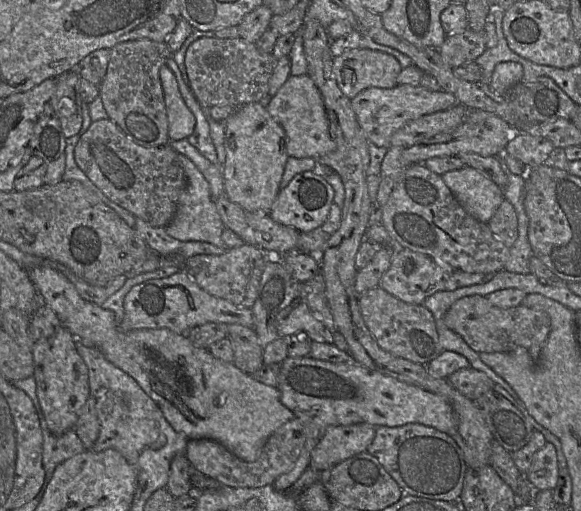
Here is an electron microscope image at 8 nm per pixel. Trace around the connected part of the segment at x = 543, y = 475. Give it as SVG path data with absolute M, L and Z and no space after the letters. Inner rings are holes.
M547 442L535 455L527 473L523 475L537 490L553 490L559 470L555 447Z

